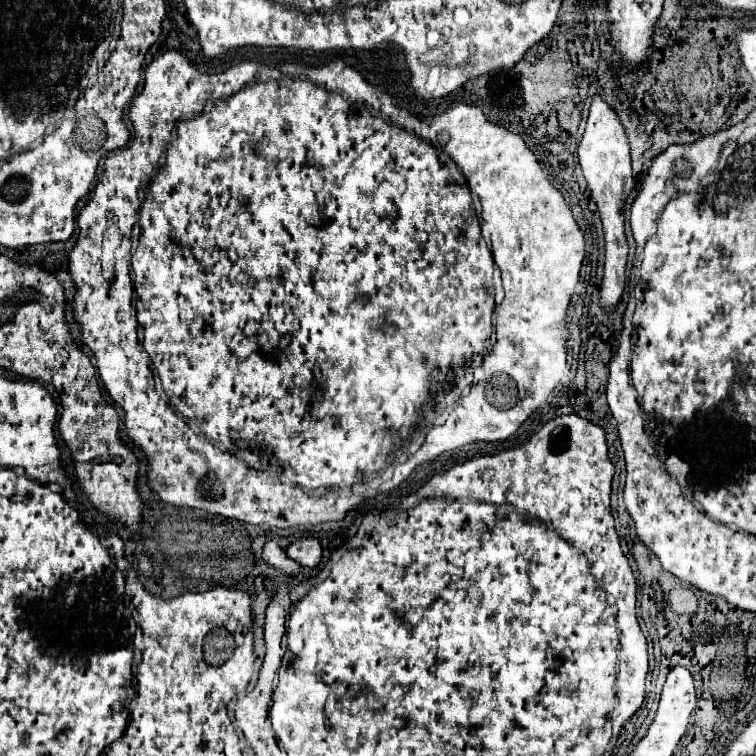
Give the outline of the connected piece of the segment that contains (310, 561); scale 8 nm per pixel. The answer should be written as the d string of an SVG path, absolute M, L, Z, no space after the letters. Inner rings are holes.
M299 538L287 548L287 556L307 568L315 568L321 560L321 544L317 538Z

